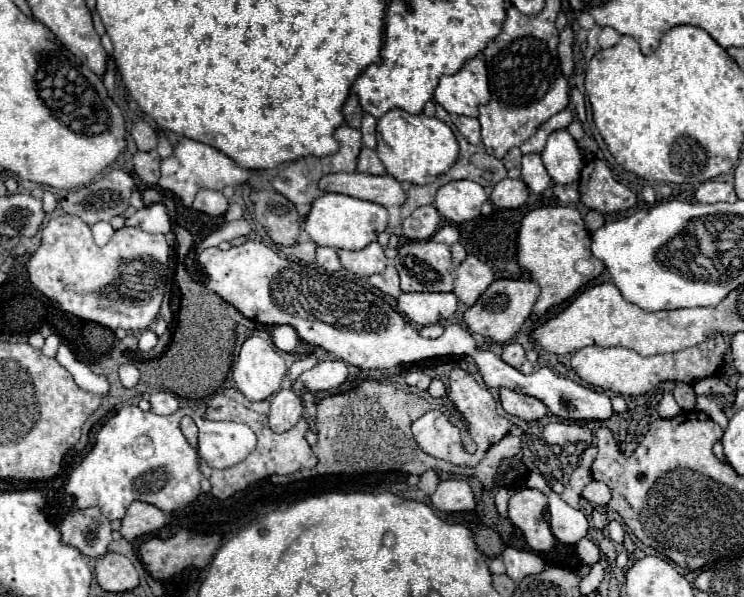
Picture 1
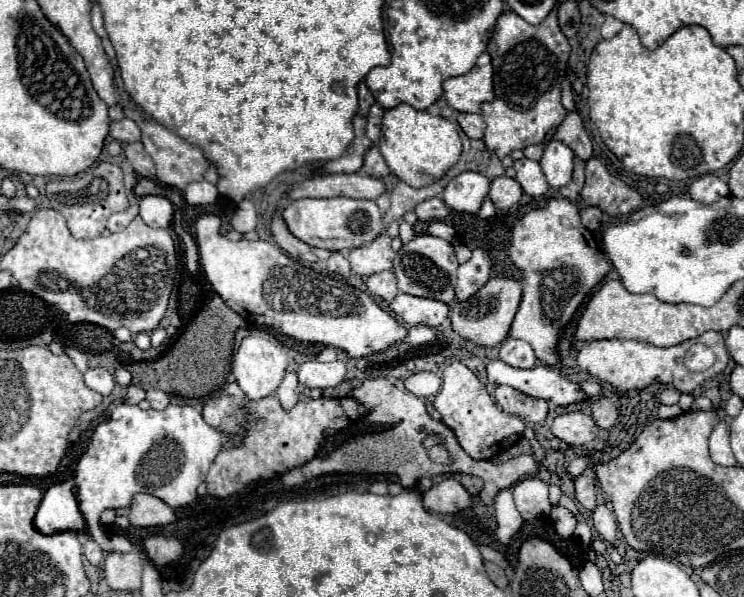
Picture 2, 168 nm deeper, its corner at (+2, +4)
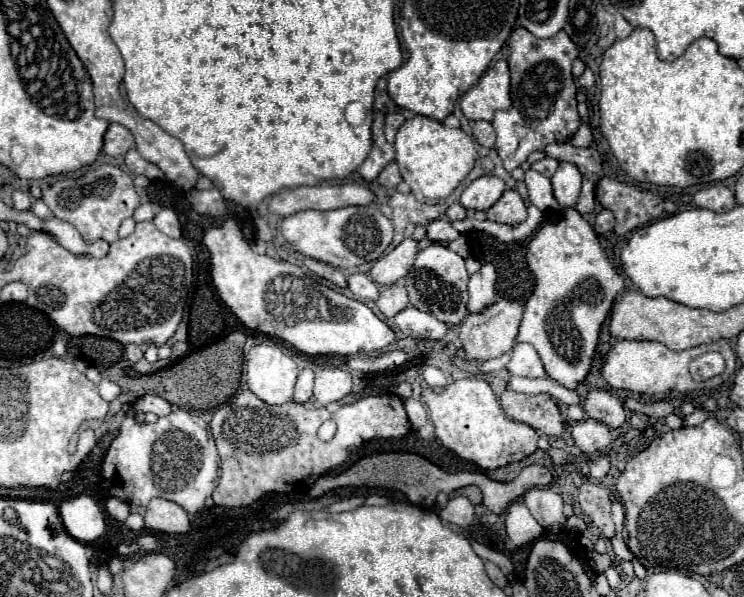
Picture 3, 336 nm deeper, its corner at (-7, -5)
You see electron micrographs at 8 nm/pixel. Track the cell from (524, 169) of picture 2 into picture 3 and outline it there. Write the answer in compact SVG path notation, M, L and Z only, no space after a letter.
M530 169L526 171L526 187L528 187L528 195L530 195L530 201L544 213L550 213L550 211L556 211L558 209L558 203L554 199L554 193L552 193L552 185L550 185L550 179L540 175L538 171Z

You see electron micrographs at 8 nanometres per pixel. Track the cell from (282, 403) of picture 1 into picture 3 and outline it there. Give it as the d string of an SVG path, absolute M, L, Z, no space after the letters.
M304 369L298 377L296 391L294 391L294 401L296 403L308 403L312 397L312 383L314 383L314 373L310 369Z

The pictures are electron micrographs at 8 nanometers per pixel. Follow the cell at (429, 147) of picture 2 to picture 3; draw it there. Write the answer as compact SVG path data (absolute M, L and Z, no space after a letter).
M424 115L408 119L398 129L394 147L402 179L422 203L442 203L464 181L478 159L478 149L474 149L472 139L462 129L448 129L440 121Z

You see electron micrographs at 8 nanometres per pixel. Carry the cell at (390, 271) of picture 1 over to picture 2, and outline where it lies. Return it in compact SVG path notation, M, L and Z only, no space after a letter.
M391 270L377 272L377 274L369 276L367 278L367 288L369 288L369 292L381 296L385 302L391 302L399 294L397 278L395 278L395 274Z

